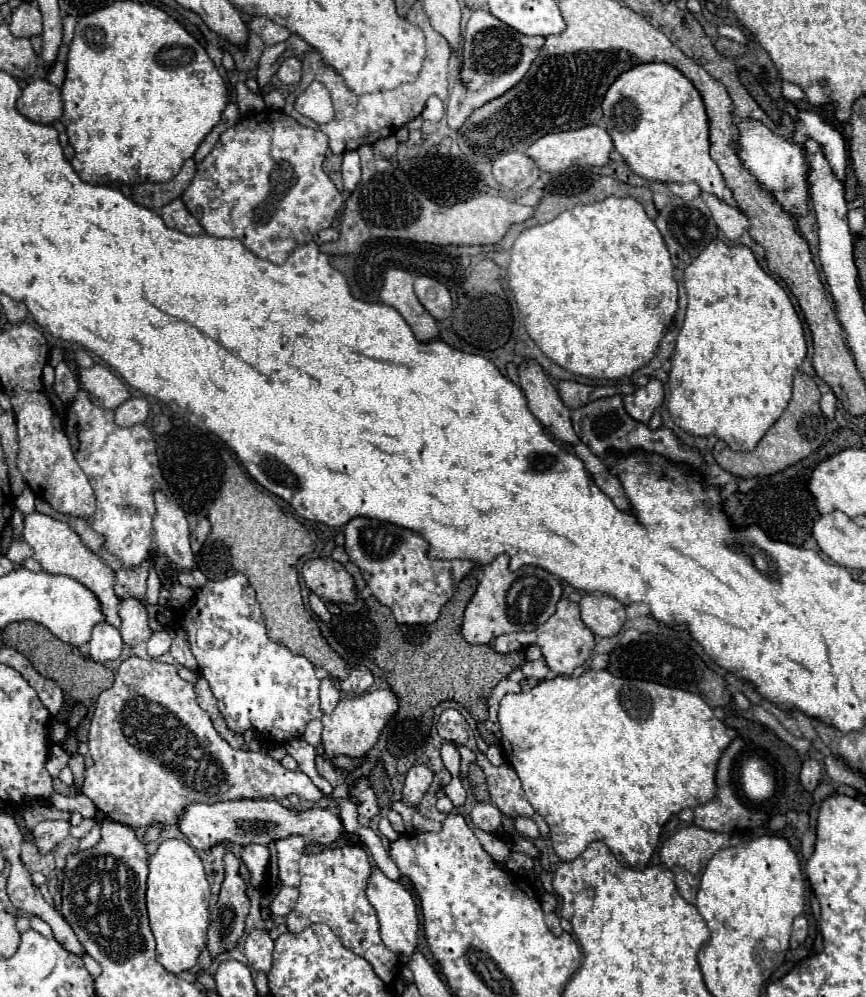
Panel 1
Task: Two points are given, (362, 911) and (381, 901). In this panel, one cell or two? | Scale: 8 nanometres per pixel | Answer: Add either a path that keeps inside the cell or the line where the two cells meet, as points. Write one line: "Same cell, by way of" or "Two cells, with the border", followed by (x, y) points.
Two cells, with the border (372, 867), (365, 894), (371, 906), (375, 909), (380, 926), (380, 935), (385, 946), (391, 952), (394, 952), (403, 964)

